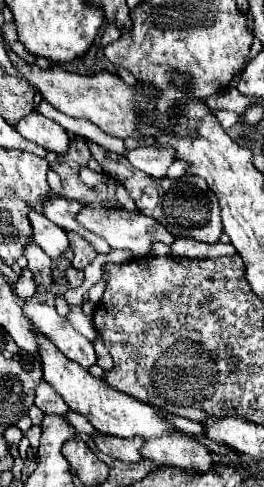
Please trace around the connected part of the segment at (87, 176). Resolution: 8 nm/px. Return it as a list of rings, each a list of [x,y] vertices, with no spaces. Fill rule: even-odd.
[[[83,168],[83,170],[81,170],[81,180],[83,180],[87,186],[95,188],[97,184],[105,182],[105,176],[103,176],[103,174],[95,174],[95,172],[91,172],[89,168]]]

